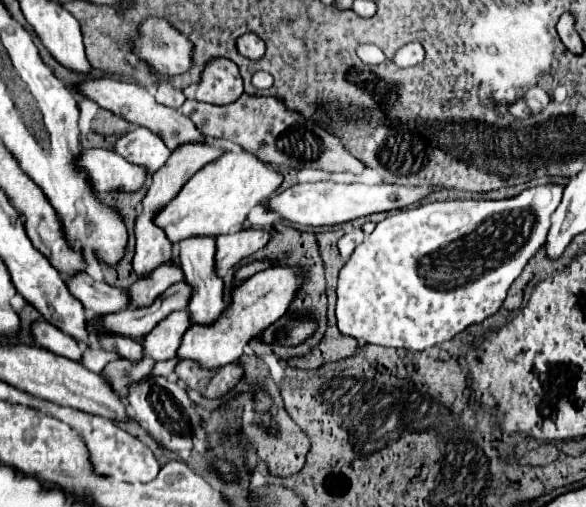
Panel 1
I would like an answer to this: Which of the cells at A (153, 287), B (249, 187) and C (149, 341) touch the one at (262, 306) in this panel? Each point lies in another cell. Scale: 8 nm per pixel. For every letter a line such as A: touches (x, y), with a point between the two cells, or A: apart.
A: apart
B: apart
C: touches (182, 338)

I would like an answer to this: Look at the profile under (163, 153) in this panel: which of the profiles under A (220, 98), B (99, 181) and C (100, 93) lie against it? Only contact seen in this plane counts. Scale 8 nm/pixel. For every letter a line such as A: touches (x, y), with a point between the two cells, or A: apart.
A: apart
B: touches (131, 162)
C: touches (157, 135)

